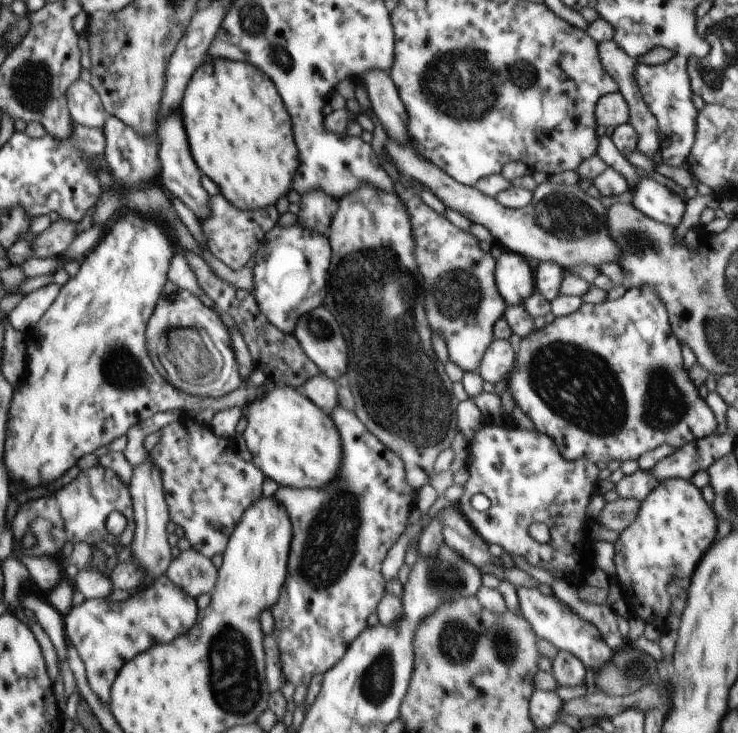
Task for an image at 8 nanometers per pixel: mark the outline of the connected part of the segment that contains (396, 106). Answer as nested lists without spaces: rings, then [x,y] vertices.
[[[366,70],[362,82],[367,89],[372,112],[382,124],[387,138],[394,142],[402,142],[402,146],[411,144],[406,130],[407,112],[390,74],[384,70]]]

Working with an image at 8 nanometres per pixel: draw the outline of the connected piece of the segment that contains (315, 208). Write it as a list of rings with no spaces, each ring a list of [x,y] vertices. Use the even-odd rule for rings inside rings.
[[[310,190],[310,194],[301,196],[300,226],[322,232],[329,236],[329,228],[338,208],[334,198],[322,194],[322,190]]]

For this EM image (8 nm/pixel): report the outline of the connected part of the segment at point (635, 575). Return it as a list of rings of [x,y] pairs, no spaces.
[[[681,478],[660,481],[660,484],[640,501],[640,510],[634,522],[621,531],[615,550],[615,575],[622,588],[622,598],[631,610],[631,615],[642,619],[642,622],[652,623],[662,633],[678,630],[682,612],[688,600],[688,588],[692,575],[702,556],[714,542],[718,520],[711,505],[704,500],[702,492],[692,481]]]

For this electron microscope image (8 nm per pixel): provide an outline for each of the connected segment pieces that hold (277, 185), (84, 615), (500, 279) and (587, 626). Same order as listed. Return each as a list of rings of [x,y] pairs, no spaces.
[[[206,56],[202,60],[202,64],[198,66],[198,70],[194,72],[194,76],[190,78],[188,86],[186,86],[186,92],[184,92],[184,98],[182,98],[179,104],[180,114],[182,114],[182,120],[184,120],[184,128],[186,128],[186,134],[188,134],[188,144],[190,144],[190,152],[194,158],[194,162],[198,165],[203,175],[212,179],[212,182],[218,186],[220,194],[228,200],[230,204],[238,207],[238,210],[264,210],[266,204],[274,204],[282,194],[286,194],[290,190],[290,184],[292,184],[292,176],[298,168],[298,150],[294,146],[294,140],[292,140],[292,130],[290,130],[290,118],[288,118],[288,112],[286,112],[286,106],[284,102],[280,100],[274,84],[270,82],[270,78],[266,74],[262,74],[258,68],[254,68],[252,64],[246,64],[246,62],[226,62],[222,58],[210,58]]]
[[[167,576],[158,577],[151,584],[146,585],[132,596],[122,601],[114,601],[108,598],[98,600],[84,600],[80,606],[71,608],[64,618],[65,635],[72,640],[72,646],[78,650],[80,658],[85,666],[88,684],[92,692],[104,702],[110,704],[110,693],[112,684],[118,676],[118,671],[130,662],[138,654],[148,650],[152,644],[166,644],[172,642],[176,637],[189,632],[198,618],[197,599],[186,592],[182,587],[176,586]]]
[[[503,250],[496,259],[494,278],[500,296],[508,306],[523,306],[536,291],[534,272],[523,255],[512,251]]]
[[[516,587],[519,598],[521,613],[528,619],[536,636],[545,641],[551,642],[558,650],[568,650],[574,654],[582,664],[595,674],[598,670],[614,656],[614,650],[604,642],[600,636],[600,630],[591,622],[580,618],[573,610],[568,610],[561,600],[554,595],[544,595],[537,587]]]

